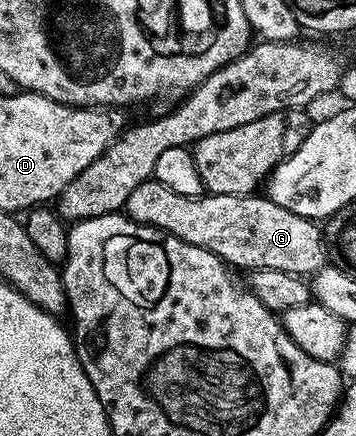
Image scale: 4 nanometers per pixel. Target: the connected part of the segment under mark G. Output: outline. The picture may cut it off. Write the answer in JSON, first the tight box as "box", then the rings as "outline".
{"box":[125,178,329,278],"outline":[[[152,178],[141,182],[141,186],[129,194],[125,212],[139,224],[160,228],[162,232],[217,254],[236,270],[285,270],[307,278],[320,272],[329,260],[324,229],[314,220],[293,214],[293,210],[285,206],[277,206],[266,194],[186,196]]]}

